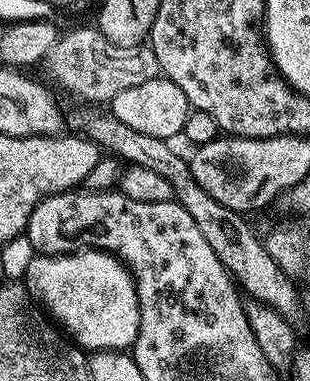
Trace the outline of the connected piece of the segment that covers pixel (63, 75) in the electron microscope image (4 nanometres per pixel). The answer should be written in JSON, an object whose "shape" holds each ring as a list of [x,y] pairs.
{"shape":[[[87,26],[73,31],[68,38],[66,35],[51,52],[50,62],[52,72],[61,83],[83,98],[103,104],[110,103],[117,92],[125,92],[125,88],[137,88],[137,84],[146,84],[161,74],[157,56],[151,51],[150,45],[139,44],[134,49],[124,48],[110,42],[98,28],[91,27],[90,30]]]}

